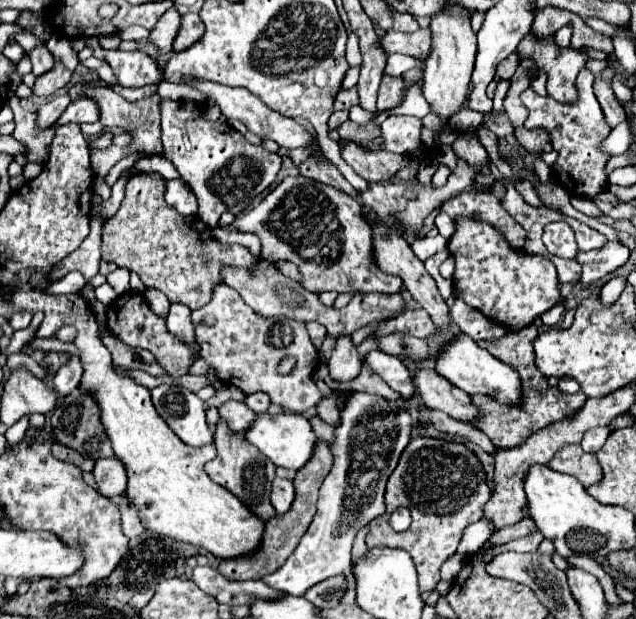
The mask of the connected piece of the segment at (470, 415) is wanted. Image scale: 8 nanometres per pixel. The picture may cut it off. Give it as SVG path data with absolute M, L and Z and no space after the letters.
M420 369L416 373L416 387L422 395L424 403L436 411L450 415L460 423L474 423L478 417L478 409L472 403L470 395L450 385L442 375L430 369Z

